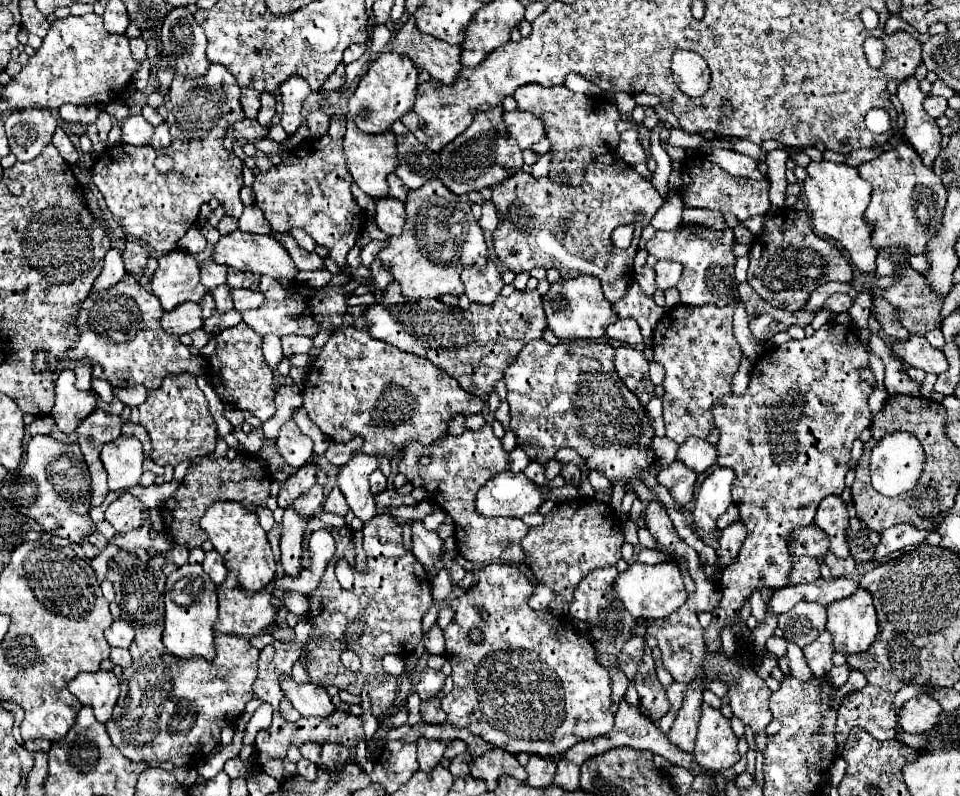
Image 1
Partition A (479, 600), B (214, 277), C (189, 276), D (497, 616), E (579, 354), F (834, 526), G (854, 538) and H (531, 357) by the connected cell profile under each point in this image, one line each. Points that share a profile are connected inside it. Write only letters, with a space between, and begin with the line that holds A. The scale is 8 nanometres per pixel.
A D
B
C
E H
F
G

